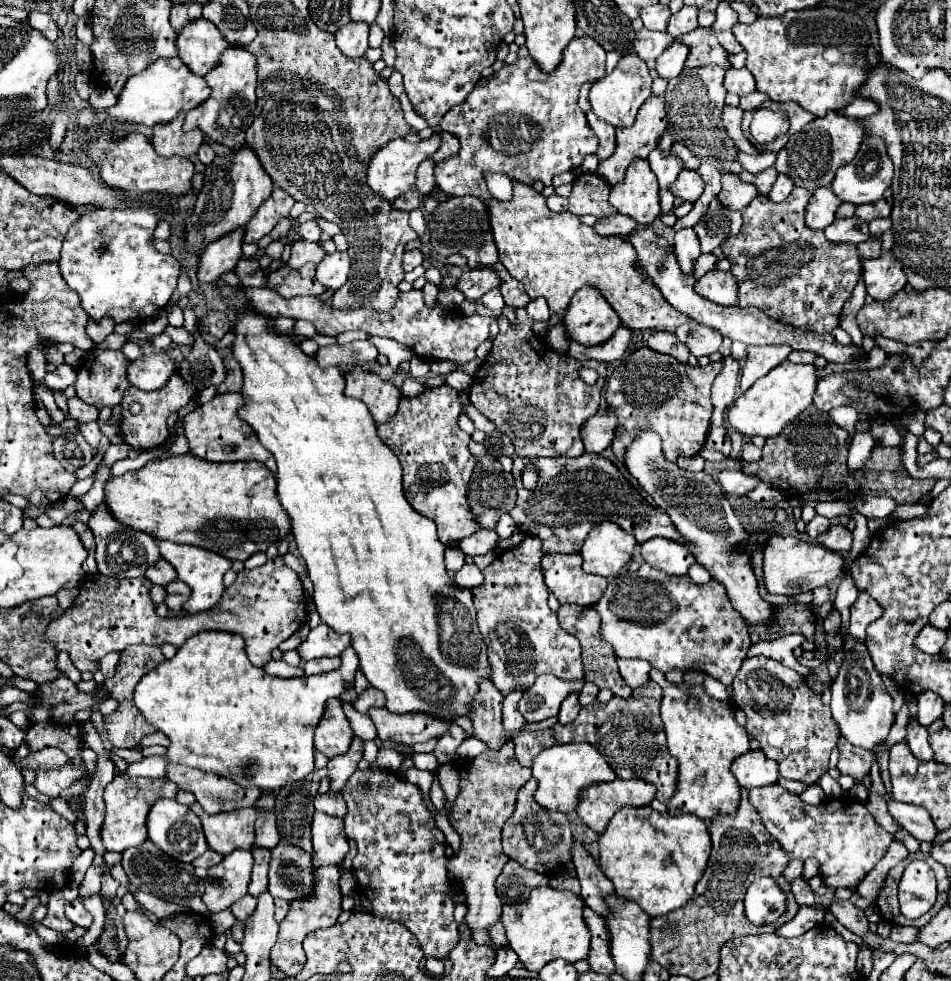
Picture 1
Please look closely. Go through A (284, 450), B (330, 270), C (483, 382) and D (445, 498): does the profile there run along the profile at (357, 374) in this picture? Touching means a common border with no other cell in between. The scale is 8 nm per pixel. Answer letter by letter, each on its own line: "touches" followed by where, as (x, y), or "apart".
A: touches (357, 399)
B: apart
C: apart
D: touches (392, 415)

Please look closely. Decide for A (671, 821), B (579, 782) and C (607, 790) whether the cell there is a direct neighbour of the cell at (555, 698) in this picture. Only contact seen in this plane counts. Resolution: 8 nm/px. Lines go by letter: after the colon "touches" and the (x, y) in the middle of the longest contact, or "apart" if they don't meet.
A: apart
B: apart
C: apart

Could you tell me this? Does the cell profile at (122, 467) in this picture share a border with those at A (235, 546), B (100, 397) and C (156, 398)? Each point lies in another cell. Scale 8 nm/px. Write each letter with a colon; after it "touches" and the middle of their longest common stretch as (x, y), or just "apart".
A: touches (137, 469)
B: apart
C: touches (154, 448)

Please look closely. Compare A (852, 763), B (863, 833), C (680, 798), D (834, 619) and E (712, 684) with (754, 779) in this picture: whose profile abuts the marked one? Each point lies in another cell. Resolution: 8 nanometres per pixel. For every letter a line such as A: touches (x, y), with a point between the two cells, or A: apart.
A: apart
B: touches (762, 785)
C: touches (731, 770)
D: apart
E: apart

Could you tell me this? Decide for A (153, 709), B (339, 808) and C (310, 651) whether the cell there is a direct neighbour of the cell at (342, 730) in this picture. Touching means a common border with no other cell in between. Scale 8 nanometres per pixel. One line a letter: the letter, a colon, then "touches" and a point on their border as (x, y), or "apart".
A: touches (320, 719)
B: apart
C: apart

